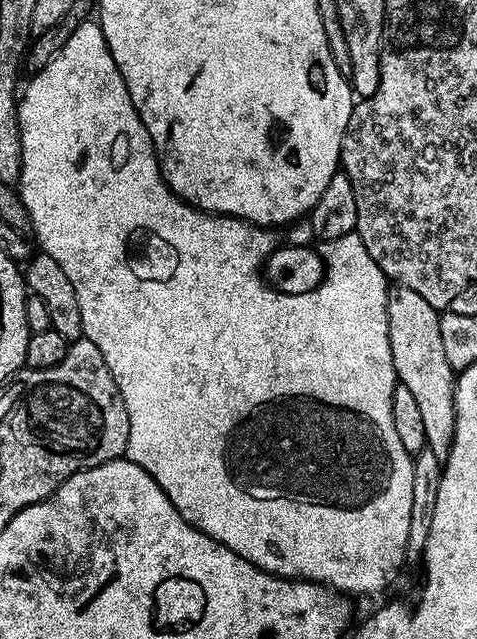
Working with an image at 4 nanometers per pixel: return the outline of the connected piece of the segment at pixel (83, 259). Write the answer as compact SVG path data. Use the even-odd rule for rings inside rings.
M96 21L81 22L74 25L70 39L67 40L53 59L40 71L34 73L29 79L30 82L23 86L23 93L20 95L17 103L17 115L19 116L19 128L21 129L21 177L19 179L19 195L22 204L29 214L29 225L31 227L32 237L39 247L40 253L51 256L59 268L63 268L67 280L75 284L75 300L79 300L79 316L83 316L83 337L91 340L99 352L103 352L103 360L107 360L107 368L123 396L123 404L127 408L129 417L129 439L125 454L139 468L163 488L163 492L175 504L175 508L197 530L202 530L207 536L211 536L219 544L231 548L243 560L255 564L261 570L266 570L269 574L277 574L281 578L291 578L294 580L304 580L306 582L319 582L327 584L329 589L336 590L346 596L353 594L377 594L397 573L401 570L401 565L406 565L407 559L405 549L407 548L407 534L410 527L411 502L412 502L412 472L414 455L403 448L403 443L399 440L399 435L395 430L395 418L392 415L392 396L395 392L398 381L395 372L395 364L391 356L391 344L389 343L389 329L387 328L387 304L389 303L390 283L387 281L384 272L367 256L367 248L363 248L363 240L354 237L353 242L353 283L350 286L332 286L329 280L326 280L317 287L316 290L306 294L284 294L274 290L268 281L263 277L265 261L269 259L270 254L275 249L273 242L274 231L264 226L250 226L241 218L228 218L226 214L206 214L204 210L196 209L184 202L179 196L171 192L171 188L165 182L165 177L161 174L161 166L157 162L157 150L153 147L151 136L135 108L131 104L131 92L127 92L127 84L107 48L107 40L103 36L100 25Z

